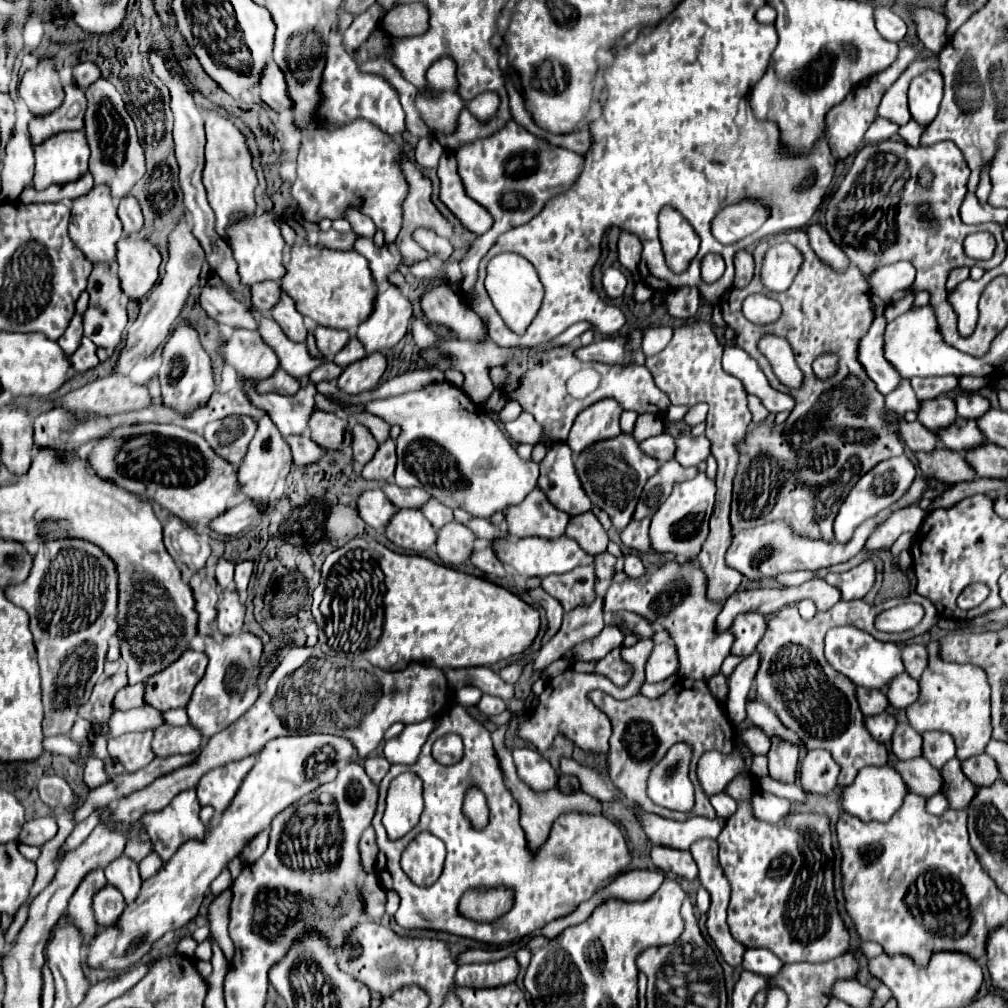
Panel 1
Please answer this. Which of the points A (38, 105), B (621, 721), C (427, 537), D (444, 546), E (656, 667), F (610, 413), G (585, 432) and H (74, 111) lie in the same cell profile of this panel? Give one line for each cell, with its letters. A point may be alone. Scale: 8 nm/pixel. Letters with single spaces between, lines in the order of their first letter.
A
B
C
D
E
F G
H

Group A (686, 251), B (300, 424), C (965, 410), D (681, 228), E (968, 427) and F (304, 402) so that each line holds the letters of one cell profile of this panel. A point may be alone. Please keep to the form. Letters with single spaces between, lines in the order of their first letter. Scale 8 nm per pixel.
A D
B F
C
E

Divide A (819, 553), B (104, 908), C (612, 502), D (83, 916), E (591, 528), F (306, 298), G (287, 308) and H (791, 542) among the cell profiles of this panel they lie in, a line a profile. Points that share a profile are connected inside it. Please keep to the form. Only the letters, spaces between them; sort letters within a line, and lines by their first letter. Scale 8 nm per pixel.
A H
B
C
D
E
F
G

